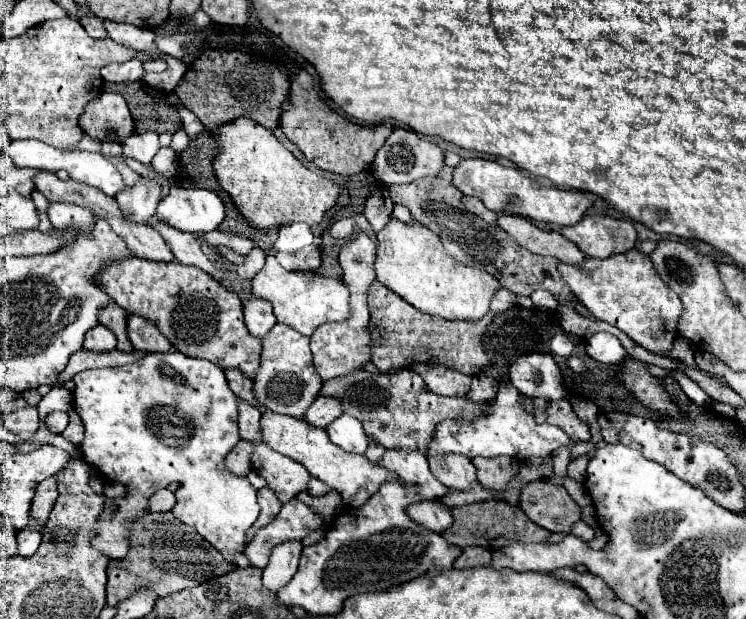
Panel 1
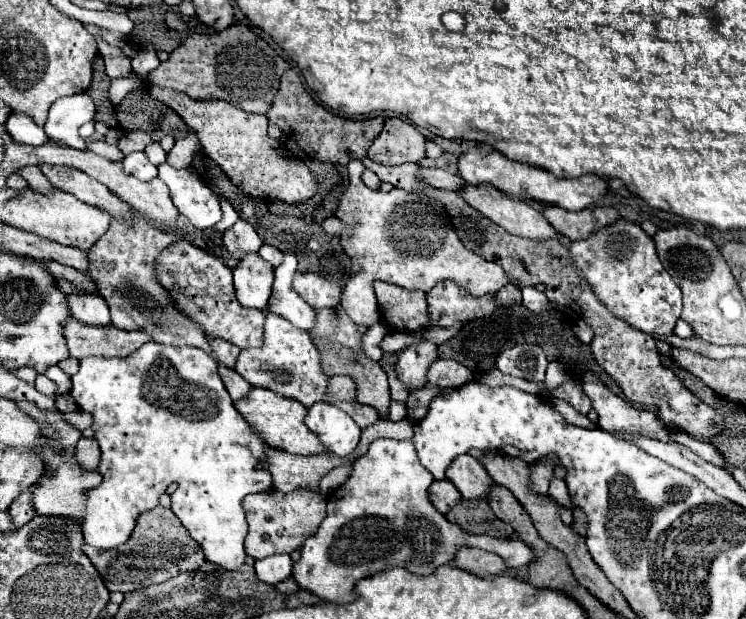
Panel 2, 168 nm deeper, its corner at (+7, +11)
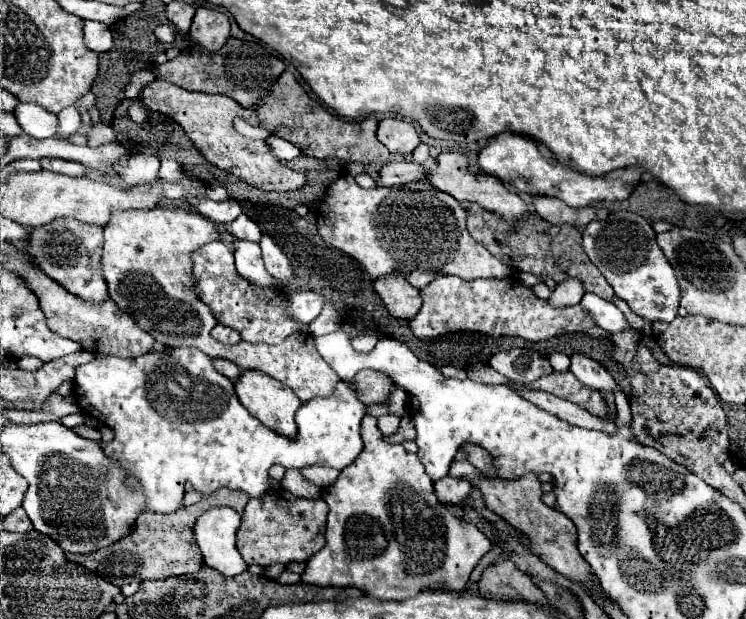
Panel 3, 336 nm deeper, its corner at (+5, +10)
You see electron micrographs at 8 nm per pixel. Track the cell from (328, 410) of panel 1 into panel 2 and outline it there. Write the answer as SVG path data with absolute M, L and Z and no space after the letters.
M342 375L330 377L326 393L334 399L340 399L340 401L354 399L354 381L350 381L350 377L342 377Z

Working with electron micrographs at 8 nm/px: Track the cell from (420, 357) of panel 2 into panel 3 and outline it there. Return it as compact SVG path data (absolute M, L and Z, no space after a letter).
M510 274L510 278L488 278L472 282L456 276L440 276L420 290L420 298L422 308L410 320L410 328L418 338L434 338L458 330L482 332L488 336L520 336L530 342L548 340L556 334L568 332L580 332L594 338L610 338L606 330L596 326L588 310L582 306L550 306L546 300L540 300L532 288L526 288L518 274Z

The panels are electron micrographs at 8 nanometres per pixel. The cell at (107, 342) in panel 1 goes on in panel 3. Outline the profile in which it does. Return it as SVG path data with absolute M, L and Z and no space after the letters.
M56 218L46 226L30 228L30 234L26 238L26 250L36 260L40 270L60 282L64 288L68 288L72 294L102 302L108 298L106 280L102 276L102 242L104 242L104 228L96 224L84 224L74 218Z

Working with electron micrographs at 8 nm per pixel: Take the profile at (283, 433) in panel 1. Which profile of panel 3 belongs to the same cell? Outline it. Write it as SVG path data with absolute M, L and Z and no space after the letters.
M244 370L240 374L240 378L234 382L234 388L236 388L238 400L242 402L242 406L254 418L258 418L266 428L270 428L270 430L274 430L274 432L278 432L282 436L288 436L288 438L294 438L296 436L294 414L296 414L296 410L300 408L302 402L292 394L292 390L288 386L284 386L282 382L266 376L260 370Z

